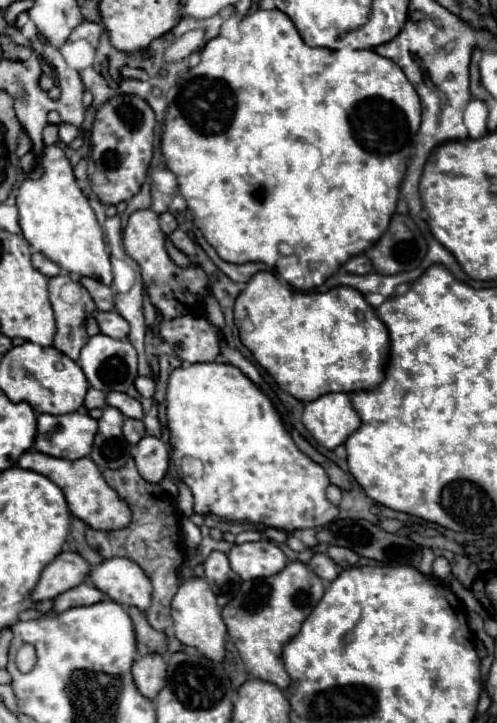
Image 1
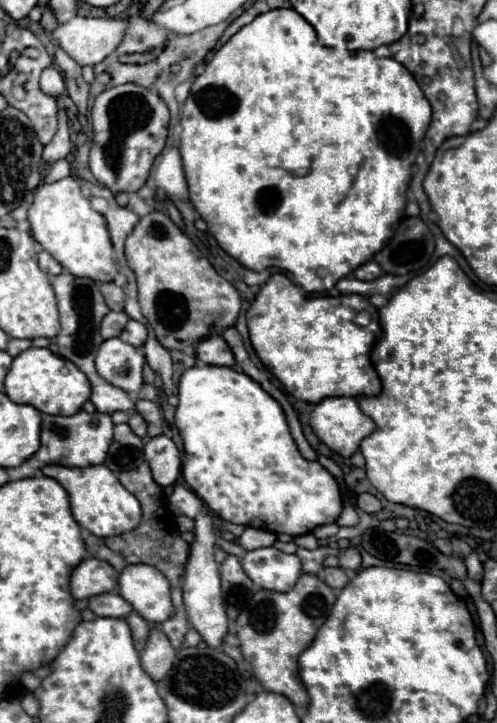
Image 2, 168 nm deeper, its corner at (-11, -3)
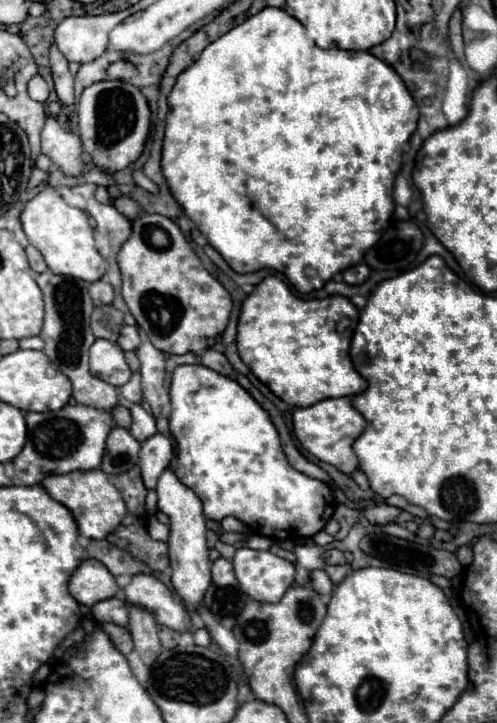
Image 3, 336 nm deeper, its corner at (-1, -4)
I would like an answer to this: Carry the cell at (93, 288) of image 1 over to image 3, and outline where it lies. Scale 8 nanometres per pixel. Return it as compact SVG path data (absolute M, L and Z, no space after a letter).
M97 280L97 282L89 284L89 296L93 298L95 306L111 304L113 302L113 288L105 280Z

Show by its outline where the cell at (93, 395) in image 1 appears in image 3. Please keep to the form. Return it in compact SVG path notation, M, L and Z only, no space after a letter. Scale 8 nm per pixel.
M43 272L35 276L35 282L39 284L43 292L45 302L45 320L41 338L45 342L43 352L51 358L51 362L71 380L73 386L73 398L79 404L111 410L117 406L117 388L109 386L107 382L101 382L101 378L93 378L89 374L89 348L95 342L95 336L89 328L89 316L93 312L93 302L87 292L87 282L69 278L69 276L57 276L53 272Z

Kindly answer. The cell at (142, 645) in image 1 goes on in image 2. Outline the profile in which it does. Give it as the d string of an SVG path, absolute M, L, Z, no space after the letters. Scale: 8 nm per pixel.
M131 611L131 613L129 613L127 623L129 623L131 631L133 631L135 647L137 647L137 649L143 649L143 645L147 643L147 633L151 633L149 623L147 623L143 617L139 617L139 613L135 613L135 611Z

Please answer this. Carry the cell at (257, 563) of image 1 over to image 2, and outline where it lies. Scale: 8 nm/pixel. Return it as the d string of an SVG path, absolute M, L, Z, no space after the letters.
M261 547L247 551L241 559L247 577L263 589L291 591L301 575L301 561L297 555L287 555L275 547Z

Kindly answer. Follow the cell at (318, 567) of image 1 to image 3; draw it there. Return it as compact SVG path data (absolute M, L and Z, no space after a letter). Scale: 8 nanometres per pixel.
M323 570L311 572L309 584L313 590L317 590L317 594L331 594L333 592L333 582L329 580L329 576Z

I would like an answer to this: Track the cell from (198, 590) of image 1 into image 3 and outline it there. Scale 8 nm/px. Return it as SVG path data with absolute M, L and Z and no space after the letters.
M165 470L157 482L157 508L169 516L169 560L171 560L171 582L177 592L177 596L187 604L189 610L199 608L203 594L207 586L211 584L211 560L209 560L209 548L205 542L205 516L203 516L203 504L195 496L193 490L189 490L185 484L179 482L179 478L173 474L173 470Z

